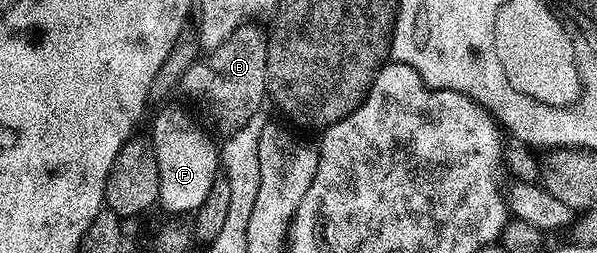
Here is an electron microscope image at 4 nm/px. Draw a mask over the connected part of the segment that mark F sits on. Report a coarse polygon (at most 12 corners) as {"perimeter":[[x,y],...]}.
{"perimeter":[[186,107],[157,113],[158,207],[194,214],[221,172]]}

